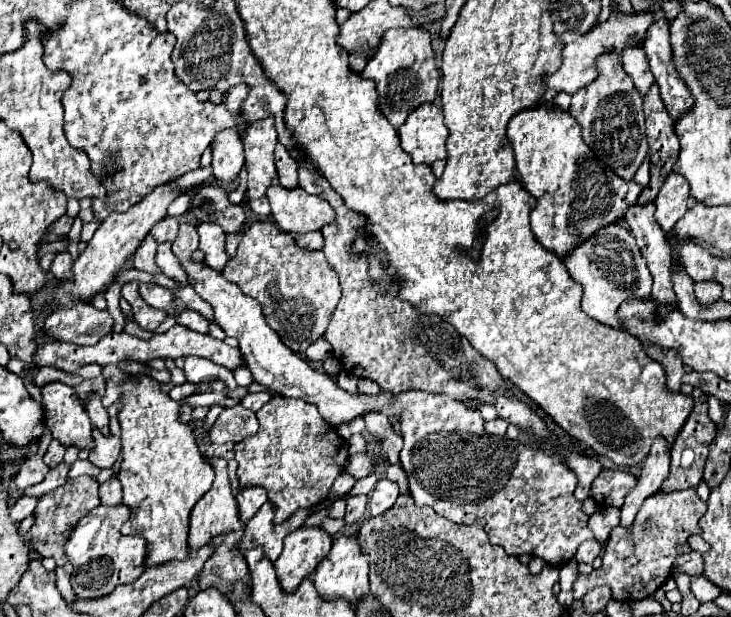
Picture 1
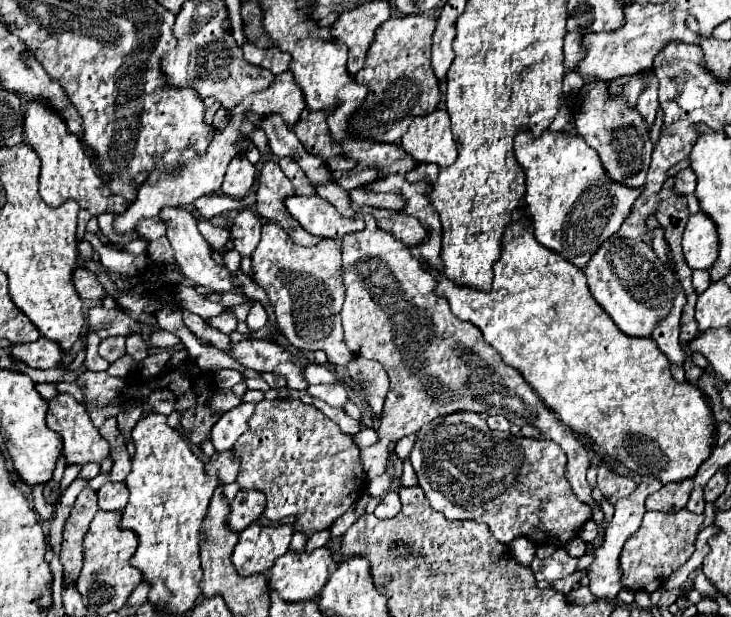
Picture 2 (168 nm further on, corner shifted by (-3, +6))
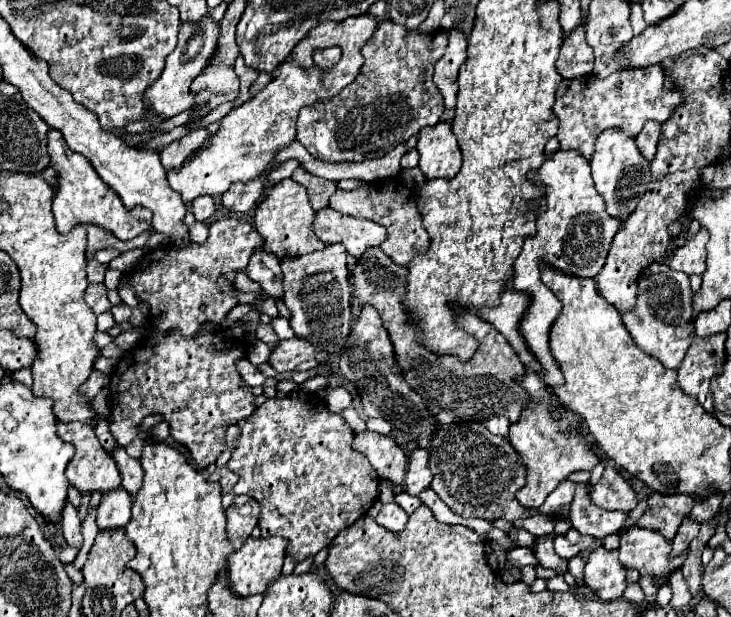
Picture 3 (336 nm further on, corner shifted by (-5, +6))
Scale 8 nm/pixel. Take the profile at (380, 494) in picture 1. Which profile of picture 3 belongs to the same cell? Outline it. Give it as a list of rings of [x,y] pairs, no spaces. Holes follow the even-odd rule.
[[[388,503],[388,505],[382,505],[376,521],[390,531],[402,531],[408,521],[408,515],[404,509],[400,509],[398,503]]]

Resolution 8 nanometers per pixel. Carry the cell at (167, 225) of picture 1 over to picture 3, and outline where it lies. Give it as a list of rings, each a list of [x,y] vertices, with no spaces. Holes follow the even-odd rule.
[[[56,129],[48,131],[48,157],[50,157],[50,167],[56,171],[56,179],[58,179],[56,195],[52,201],[52,213],[60,233],[68,233],[78,223],[94,223],[112,231],[118,239],[126,241],[150,229],[152,211],[140,205],[128,211],[120,201],[120,197],[116,197],[116,193],[112,193],[112,189],[108,189],[108,185],[104,185],[104,181],[96,177],[92,165],[88,165],[88,161],[84,161],[80,153],[72,153],[72,149],[68,149],[62,133]]]

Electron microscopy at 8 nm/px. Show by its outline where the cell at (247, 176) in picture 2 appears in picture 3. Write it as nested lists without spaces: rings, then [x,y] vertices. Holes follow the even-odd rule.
[[[232,183],[230,189],[222,195],[222,203],[232,211],[246,213],[258,203],[262,191],[264,191],[262,183]]]

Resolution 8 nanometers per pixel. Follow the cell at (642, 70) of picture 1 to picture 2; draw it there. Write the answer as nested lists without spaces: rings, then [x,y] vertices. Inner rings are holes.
[[[654,79],[654,85],[650,85],[650,89],[646,89],[646,93],[642,93],[636,109],[642,115],[642,119],[646,121],[648,129],[652,129],[654,119],[656,119],[656,111],[658,111],[658,79]]]

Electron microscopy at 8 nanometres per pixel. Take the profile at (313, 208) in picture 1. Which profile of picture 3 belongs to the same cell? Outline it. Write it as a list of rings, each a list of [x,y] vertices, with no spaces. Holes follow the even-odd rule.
[[[320,209],[312,221],[312,231],[322,243],[344,243],[348,255],[360,257],[364,249],[380,245],[386,239],[386,229],[368,219],[352,219],[334,209]]]

